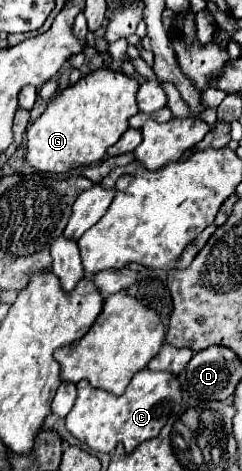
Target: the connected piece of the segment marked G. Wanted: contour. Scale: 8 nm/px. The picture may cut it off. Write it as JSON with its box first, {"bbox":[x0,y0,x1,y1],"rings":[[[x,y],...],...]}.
{"bbox":[26,68,138,174],"rings":[[[100,68],[86,74],[56,96],[46,112],[28,128],[26,162],[36,170],[58,174],[100,162],[106,156],[106,150],[128,130],[128,118],[138,112],[136,92],[138,82],[122,70],[114,72],[110,68]]]}

